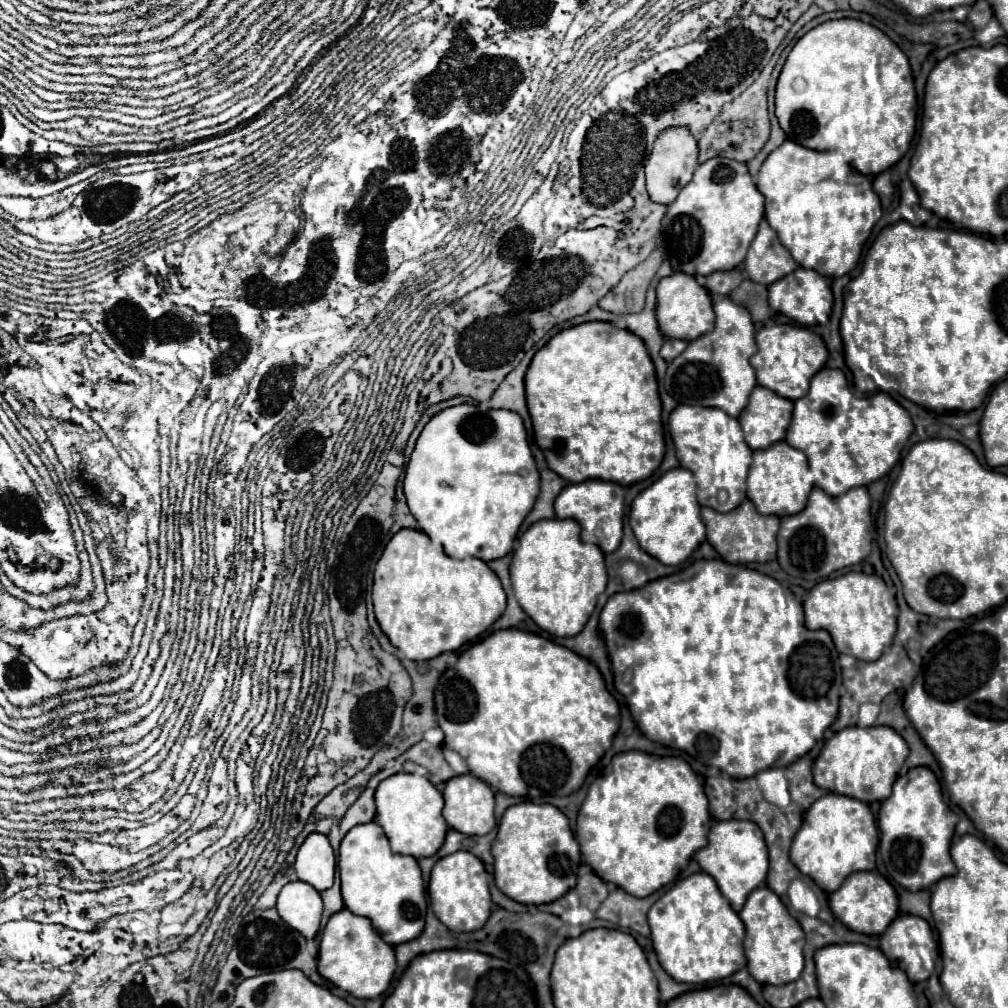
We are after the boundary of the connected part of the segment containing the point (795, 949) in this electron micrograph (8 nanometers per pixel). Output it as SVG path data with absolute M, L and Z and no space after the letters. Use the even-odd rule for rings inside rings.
M762 885L748 895L748 899L738 915L740 915L742 923L746 925L744 951L746 951L750 975L762 985L766 985L766 983L784 985L784 983L796 981L796 977L800 977L800 973L804 969L804 955L802 955L804 931L802 931L800 923L788 913L788 909L780 901L780 897L766 885Z

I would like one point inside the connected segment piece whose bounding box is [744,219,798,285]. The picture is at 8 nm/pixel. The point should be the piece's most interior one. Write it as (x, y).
(767, 260)

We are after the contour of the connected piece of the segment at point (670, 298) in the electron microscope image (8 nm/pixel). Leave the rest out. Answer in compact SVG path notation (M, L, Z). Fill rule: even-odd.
M674 273L670 277L662 277L656 287L656 319L664 335L692 341L700 337L700 333L708 333L708 329L712 329L714 311L710 293L702 285L698 285L696 279L688 273Z

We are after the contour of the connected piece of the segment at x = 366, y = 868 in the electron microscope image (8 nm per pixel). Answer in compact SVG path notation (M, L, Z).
M376 821L356 825L348 831L340 845L338 869L344 905L354 915L368 917L384 941L390 945L400 945L422 933L428 903L418 861L410 855L394 853L388 845L384 829Z

